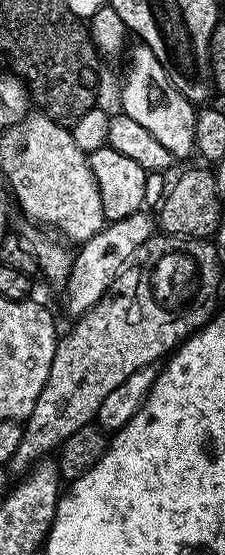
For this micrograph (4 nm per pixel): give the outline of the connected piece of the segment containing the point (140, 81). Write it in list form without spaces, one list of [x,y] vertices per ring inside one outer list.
[[[143,45],[128,55],[128,72],[124,75],[124,84],[120,87],[119,110],[125,115],[134,117],[142,129],[147,129],[177,160],[184,159],[195,152],[194,121],[197,108],[170,81],[166,69]]]

